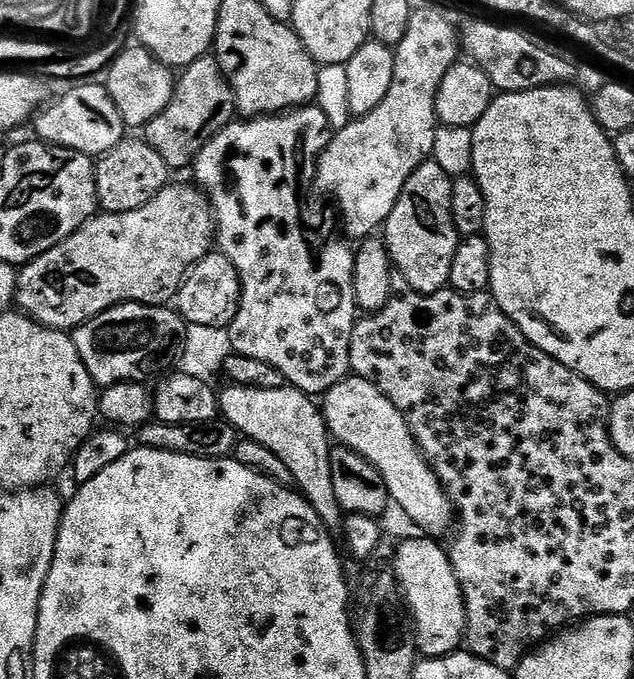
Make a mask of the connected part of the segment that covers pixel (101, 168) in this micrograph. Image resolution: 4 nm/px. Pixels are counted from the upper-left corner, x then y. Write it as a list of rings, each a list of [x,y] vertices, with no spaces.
[[[125,138],[114,150],[95,161],[96,203],[104,212],[129,212],[146,206],[170,183],[170,169],[167,162],[143,138]]]

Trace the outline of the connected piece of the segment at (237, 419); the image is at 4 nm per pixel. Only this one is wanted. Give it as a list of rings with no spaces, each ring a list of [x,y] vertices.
[[[237,384],[227,387],[218,392],[219,415],[234,425],[241,437],[274,450],[274,454],[286,462],[295,487],[320,516],[324,527],[333,534],[339,533],[346,513],[334,494],[334,478],[330,478],[332,448],[321,405],[291,386],[278,390],[258,390]]]

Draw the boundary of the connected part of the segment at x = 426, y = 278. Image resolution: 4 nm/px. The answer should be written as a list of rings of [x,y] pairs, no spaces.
[[[432,158],[424,161],[406,178],[402,194],[382,229],[382,239],[392,257],[395,271],[408,287],[429,296],[449,287],[450,262],[461,237],[450,218],[450,190],[453,177],[448,176]]]

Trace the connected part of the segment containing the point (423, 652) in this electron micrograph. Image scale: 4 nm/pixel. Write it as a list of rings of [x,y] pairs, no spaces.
[[[415,535],[401,544],[397,543],[394,548],[398,592],[402,600],[404,596],[408,612],[412,615],[411,631],[414,633],[417,653],[424,658],[448,656],[465,643],[468,631],[462,586],[458,586],[447,547],[439,539]]]

